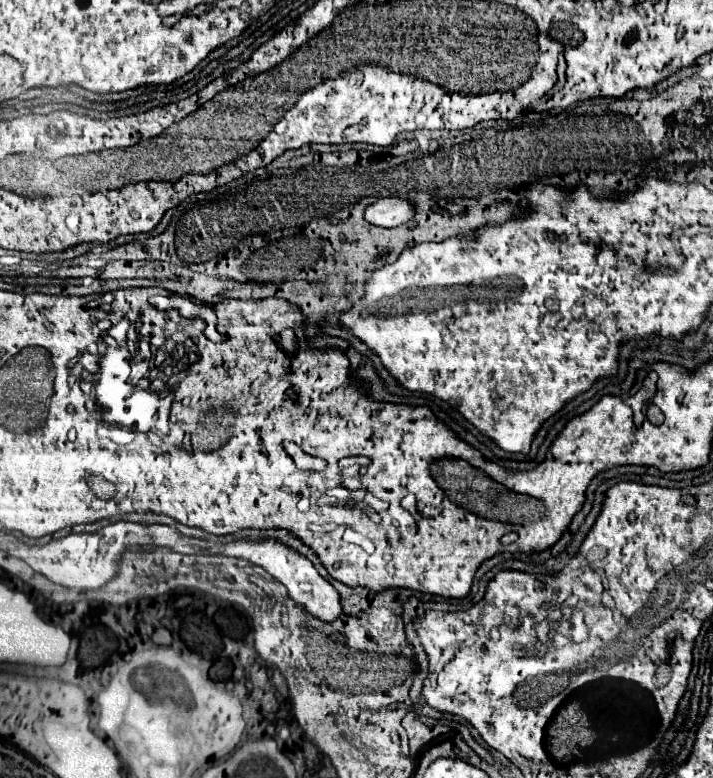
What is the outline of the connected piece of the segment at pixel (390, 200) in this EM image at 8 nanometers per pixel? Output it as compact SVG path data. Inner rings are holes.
M399 196L379 198L365 208L365 220L383 228L395 228L399 224L409 222L413 216L415 216L415 202Z

